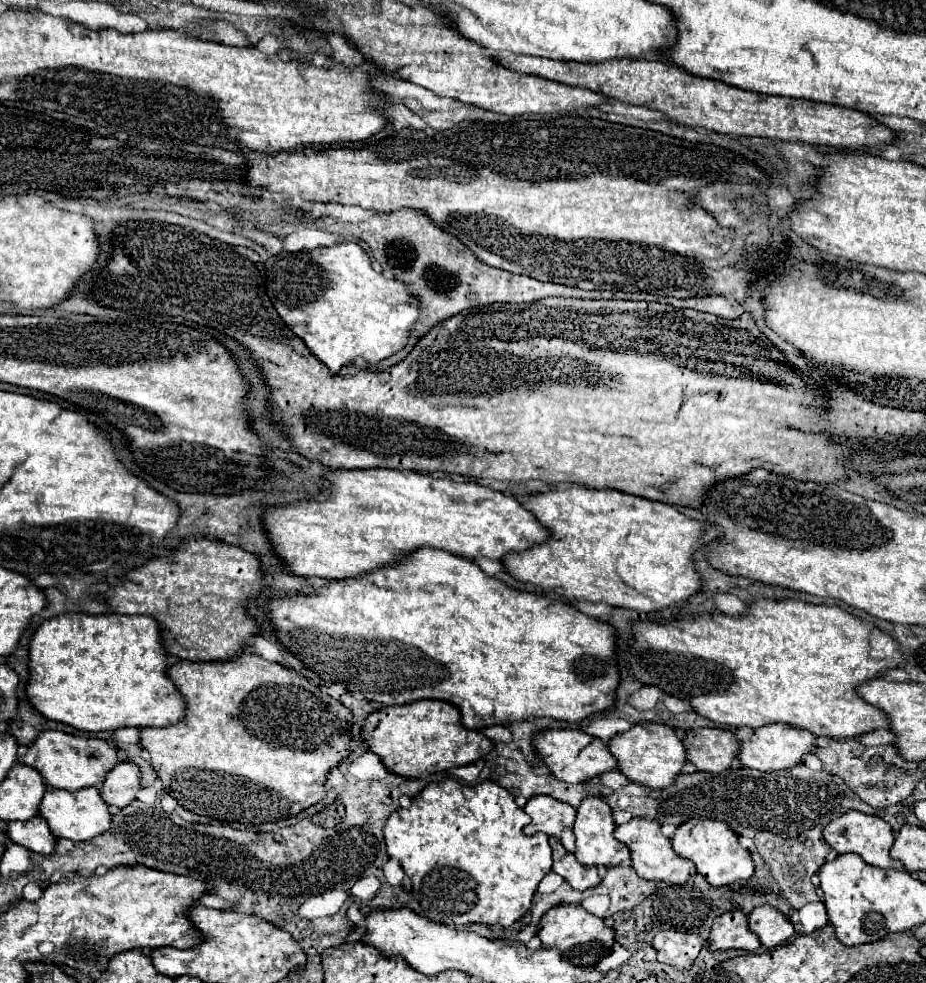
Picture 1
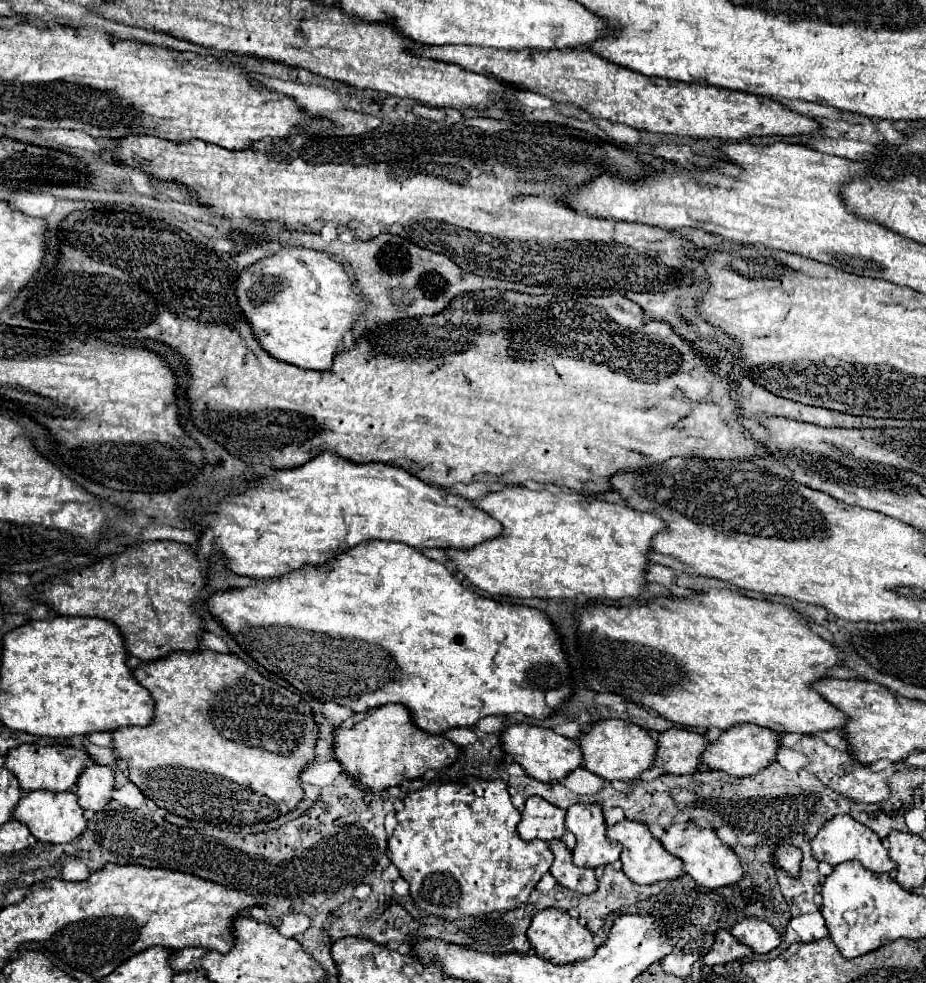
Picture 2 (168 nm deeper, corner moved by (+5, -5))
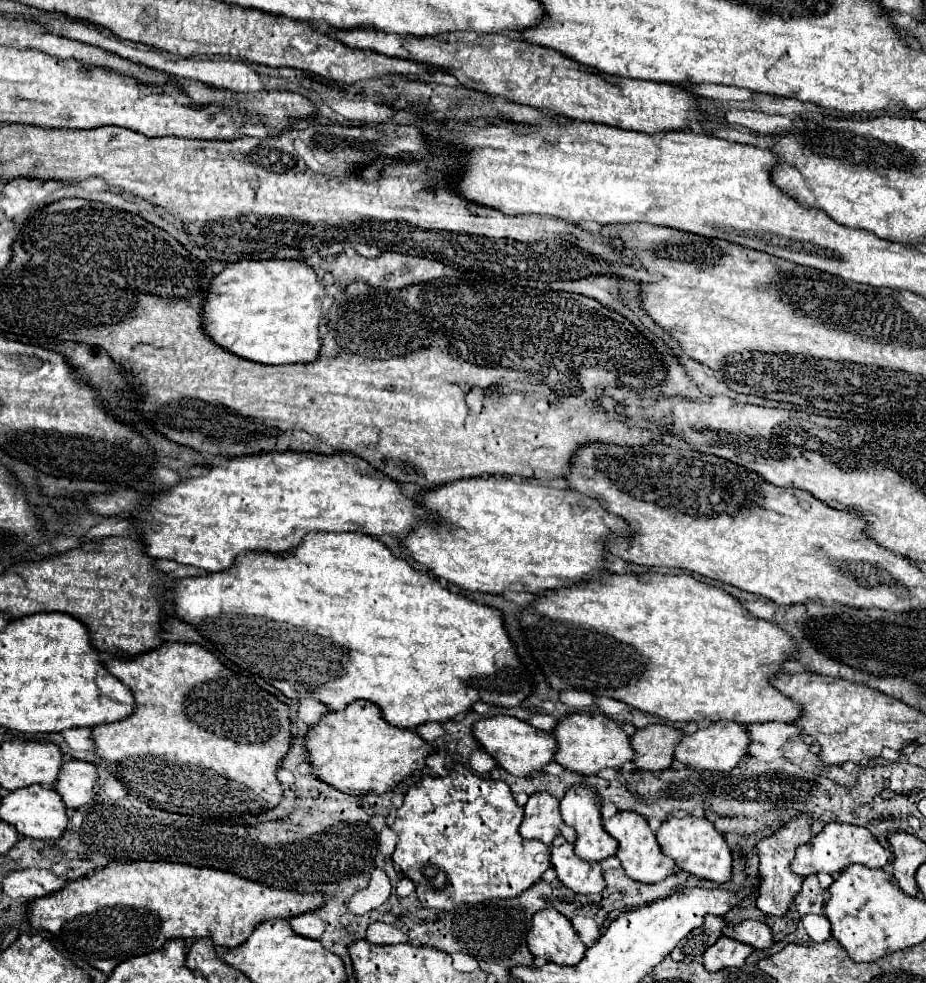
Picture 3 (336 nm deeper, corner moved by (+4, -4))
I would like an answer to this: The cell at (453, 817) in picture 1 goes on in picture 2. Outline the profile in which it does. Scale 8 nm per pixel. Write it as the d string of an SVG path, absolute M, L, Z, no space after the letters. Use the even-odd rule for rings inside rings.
M465 776L457 782L431 782L421 790L409 792L403 800L405 808L397 812L397 828L387 840L391 862L399 868L401 878L411 884L411 896L429 914L447 920L487 914L493 910L513 910L527 902L531 890L553 864L553 852L547 842L525 842L517 834L521 820L519 810L511 804L507 784L503 780L481 780Z

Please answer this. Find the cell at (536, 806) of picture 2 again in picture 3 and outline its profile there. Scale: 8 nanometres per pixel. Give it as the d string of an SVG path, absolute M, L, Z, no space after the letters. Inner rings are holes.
M548 793L530 795L524 807L524 821L520 825L520 835L524 839L538 839L546 845L562 833L564 821L560 817L560 801Z

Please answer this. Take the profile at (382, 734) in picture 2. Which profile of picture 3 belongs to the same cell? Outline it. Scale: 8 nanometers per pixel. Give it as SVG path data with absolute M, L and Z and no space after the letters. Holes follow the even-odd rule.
M358 701L346 711L330 711L306 735L308 759L314 775L332 787L354 795L388 793L404 777L426 767L426 757L436 753L428 741L416 731L406 731L390 725L376 703Z

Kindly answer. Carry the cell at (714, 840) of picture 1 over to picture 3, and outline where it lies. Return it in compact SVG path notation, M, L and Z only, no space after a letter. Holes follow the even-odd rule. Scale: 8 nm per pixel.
M672 817L668 821L662 823L662 827L656 831L656 839L662 847L662 851L676 861L676 865L698 877L698 879L706 879L706 881L714 881L714 883L726 883L732 877L732 853L730 847L726 845L724 837L714 829L714 825L708 819L698 819L698 817Z

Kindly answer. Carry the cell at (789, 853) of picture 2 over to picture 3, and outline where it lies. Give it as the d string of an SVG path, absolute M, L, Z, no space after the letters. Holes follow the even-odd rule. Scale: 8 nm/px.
M806 815L796 817L788 825L784 825L778 833L762 839L758 843L758 855L760 855L760 895L758 895L758 909L766 915L784 915L788 911L788 905L792 903L794 895L802 887L802 877L790 871L790 861L794 859L794 853L800 845L810 843L810 819Z

